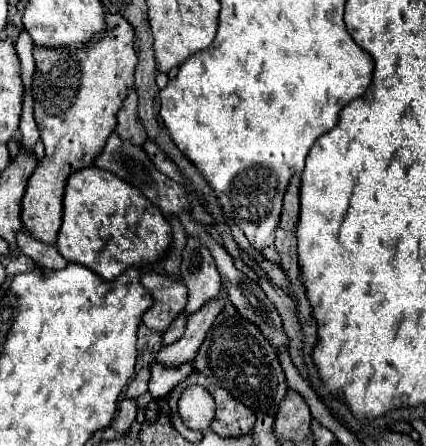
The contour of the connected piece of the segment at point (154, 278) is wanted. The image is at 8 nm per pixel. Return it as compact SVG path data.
M146 273L142 285L152 293L154 305L144 313L142 323L156 331L166 331L176 319L178 311L184 309L188 289L182 279L172 279L158 273Z

